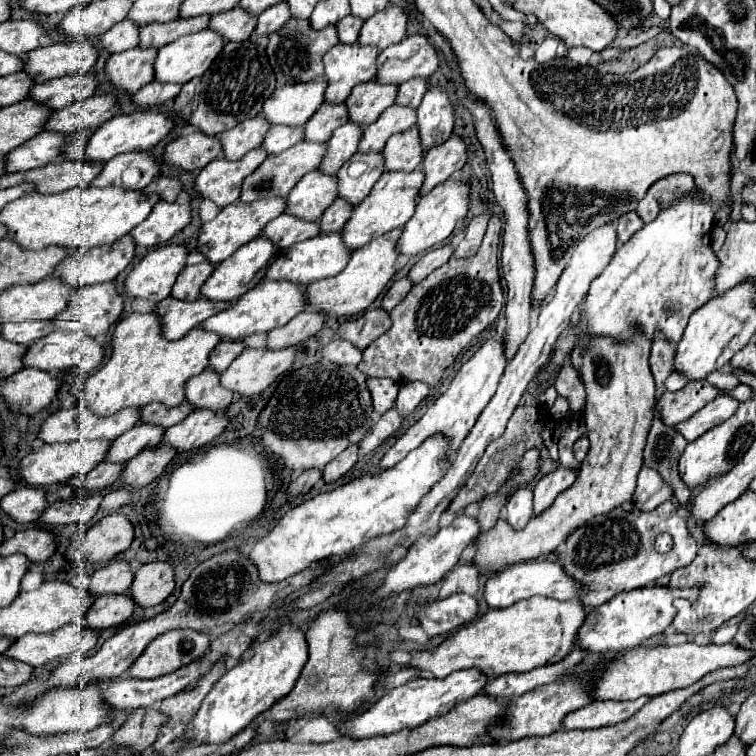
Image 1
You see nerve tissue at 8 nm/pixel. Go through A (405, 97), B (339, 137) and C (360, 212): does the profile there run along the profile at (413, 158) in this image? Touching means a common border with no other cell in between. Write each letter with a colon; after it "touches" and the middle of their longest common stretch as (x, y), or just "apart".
A: apart
B: apart
C: touches (403, 170)

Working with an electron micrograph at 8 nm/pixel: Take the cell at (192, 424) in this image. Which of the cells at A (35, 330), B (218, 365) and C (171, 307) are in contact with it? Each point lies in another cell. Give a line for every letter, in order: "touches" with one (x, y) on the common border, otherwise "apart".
A: apart
B: apart
C: apart

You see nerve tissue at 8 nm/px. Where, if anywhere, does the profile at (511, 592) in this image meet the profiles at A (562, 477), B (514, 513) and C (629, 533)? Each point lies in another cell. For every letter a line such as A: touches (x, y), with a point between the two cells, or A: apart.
A: apart
B: apart
C: touches (570, 576)

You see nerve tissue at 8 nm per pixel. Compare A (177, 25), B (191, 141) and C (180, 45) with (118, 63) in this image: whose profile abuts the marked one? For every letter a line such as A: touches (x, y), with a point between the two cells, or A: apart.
A: touches (149, 46)
B: apart
C: touches (154, 64)

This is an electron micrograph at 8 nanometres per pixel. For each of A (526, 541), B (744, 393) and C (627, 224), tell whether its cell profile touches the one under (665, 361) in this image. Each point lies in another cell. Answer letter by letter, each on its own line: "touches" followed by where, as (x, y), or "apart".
A: touches (650, 368)
B: apart
C: apart

